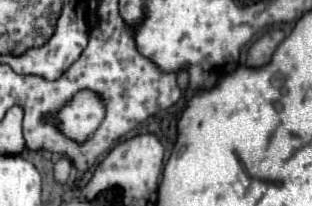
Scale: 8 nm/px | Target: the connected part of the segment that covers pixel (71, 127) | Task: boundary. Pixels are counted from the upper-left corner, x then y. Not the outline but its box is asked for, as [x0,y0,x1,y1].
[59,92,103,140]

